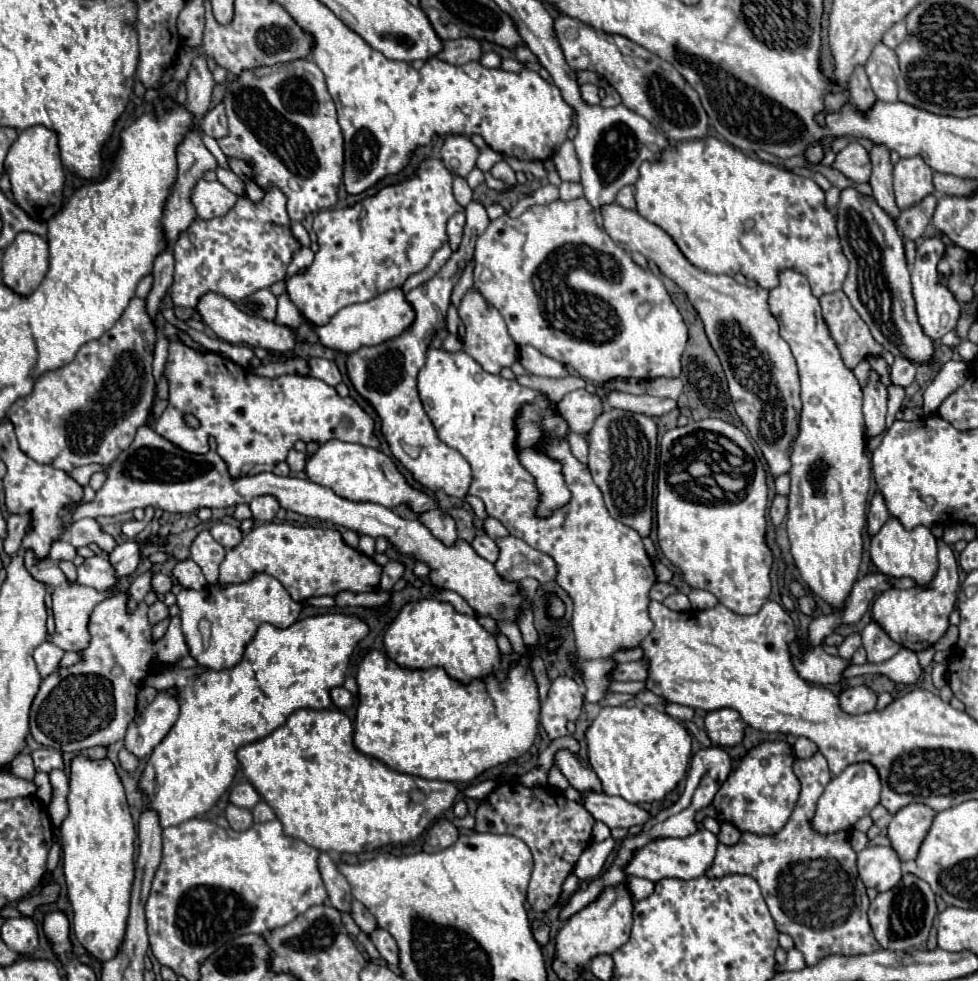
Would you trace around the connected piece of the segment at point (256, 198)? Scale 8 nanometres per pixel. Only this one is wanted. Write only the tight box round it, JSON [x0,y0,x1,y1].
[245,179,265,203]

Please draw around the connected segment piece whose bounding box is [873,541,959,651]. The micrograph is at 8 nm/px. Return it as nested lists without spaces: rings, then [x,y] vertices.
[[[939,541],[939,571],[929,587],[911,589],[887,589],[877,595],[873,603],[873,621],[877,621],[887,635],[905,649],[923,651],[935,645],[949,629],[949,615],[955,609],[959,591],[959,567],[953,549]]]

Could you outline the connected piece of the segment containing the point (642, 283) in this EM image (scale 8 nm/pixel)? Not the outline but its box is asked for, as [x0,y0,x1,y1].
[473,197,689,385]

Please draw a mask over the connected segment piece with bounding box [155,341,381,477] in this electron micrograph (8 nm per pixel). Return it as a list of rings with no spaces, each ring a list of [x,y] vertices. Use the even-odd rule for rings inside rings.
[[[173,341],[169,345],[169,357],[165,363],[163,377],[169,383],[169,405],[157,419],[155,431],[167,437],[169,441],[175,441],[175,445],[187,449],[189,453],[207,453],[207,441],[209,437],[213,437],[215,451],[227,461],[227,467],[231,469],[233,477],[271,471],[279,461],[285,461],[287,453],[293,449],[297,441],[327,443],[329,439],[339,439],[347,443],[367,445],[373,449],[381,445],[379,439],[375,437],[373,417],[355,399],[339,397],[335,387],[311,375],[281,375],[275,379],[259,377],[247,373],[241,365],[233,363],[231,359],[219,353],[199,351],[179,341]],[[183,413],[193,413],[201,425],[197,429],[187,427],[183,423]]]

